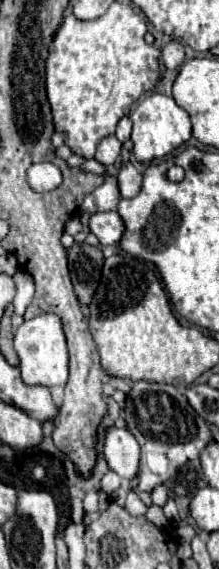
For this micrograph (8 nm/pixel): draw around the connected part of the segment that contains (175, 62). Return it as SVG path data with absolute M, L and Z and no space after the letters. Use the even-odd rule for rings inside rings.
M175 40L165 44L165 48L161 50L161 60L163 60L165 68L169 68L169 70L179 68L183 64L183 44L175 42Z

